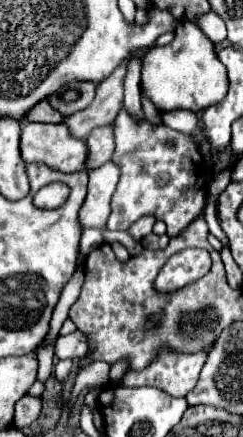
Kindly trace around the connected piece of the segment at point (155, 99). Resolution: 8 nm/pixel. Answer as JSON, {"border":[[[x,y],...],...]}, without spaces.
{"border":[[[181,21],[175,29],[173,43],[151,47],[141,63],[141,95],[147,97],[159,113],[187,109],[203,111],[227,95],[227,69],[217,59],[211,39],[191,21]]]}

